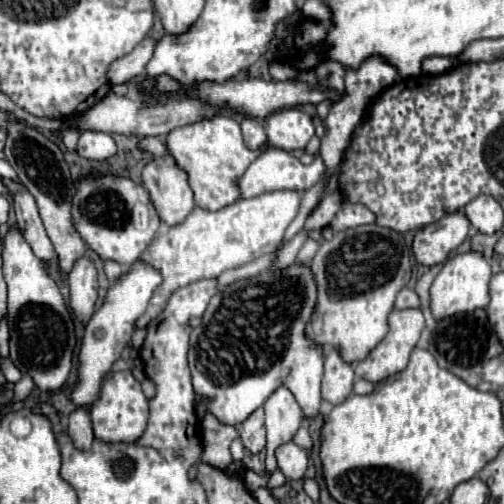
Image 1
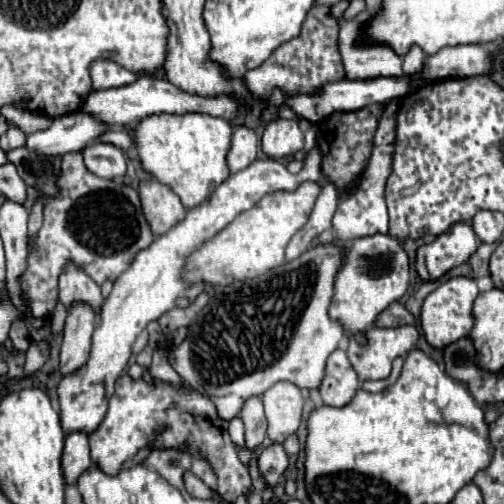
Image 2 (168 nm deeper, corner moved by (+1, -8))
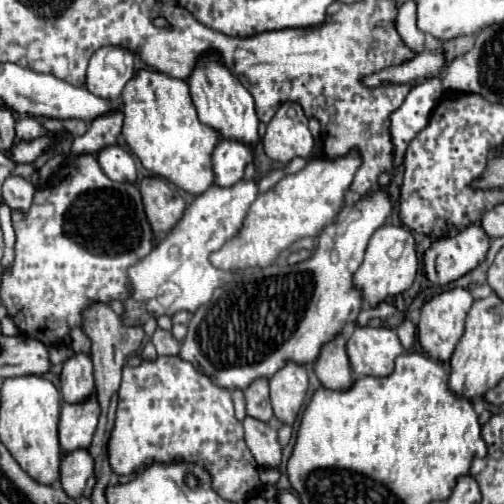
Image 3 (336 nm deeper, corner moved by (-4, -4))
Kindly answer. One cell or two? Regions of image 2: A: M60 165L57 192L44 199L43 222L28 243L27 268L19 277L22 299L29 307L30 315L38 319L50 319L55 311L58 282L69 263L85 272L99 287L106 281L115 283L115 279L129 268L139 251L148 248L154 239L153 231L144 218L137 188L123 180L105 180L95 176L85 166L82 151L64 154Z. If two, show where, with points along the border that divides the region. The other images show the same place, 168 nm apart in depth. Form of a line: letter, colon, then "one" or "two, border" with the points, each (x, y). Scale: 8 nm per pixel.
A: one

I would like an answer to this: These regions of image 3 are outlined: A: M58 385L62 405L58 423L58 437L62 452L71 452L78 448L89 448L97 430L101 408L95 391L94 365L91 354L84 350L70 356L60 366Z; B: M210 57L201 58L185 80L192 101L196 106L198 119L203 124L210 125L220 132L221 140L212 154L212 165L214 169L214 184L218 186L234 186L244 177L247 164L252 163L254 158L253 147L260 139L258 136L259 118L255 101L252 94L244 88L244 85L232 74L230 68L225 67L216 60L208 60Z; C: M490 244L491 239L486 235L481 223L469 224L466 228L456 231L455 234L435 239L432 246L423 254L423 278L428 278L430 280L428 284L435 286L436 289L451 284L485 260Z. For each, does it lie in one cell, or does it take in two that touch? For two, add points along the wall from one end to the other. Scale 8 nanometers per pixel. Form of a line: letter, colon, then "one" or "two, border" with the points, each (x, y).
A: two, border (94, 391), (80, 402), (62, 402)
B: two, border (221, 138), (238, 139), (252, 147)
C: one

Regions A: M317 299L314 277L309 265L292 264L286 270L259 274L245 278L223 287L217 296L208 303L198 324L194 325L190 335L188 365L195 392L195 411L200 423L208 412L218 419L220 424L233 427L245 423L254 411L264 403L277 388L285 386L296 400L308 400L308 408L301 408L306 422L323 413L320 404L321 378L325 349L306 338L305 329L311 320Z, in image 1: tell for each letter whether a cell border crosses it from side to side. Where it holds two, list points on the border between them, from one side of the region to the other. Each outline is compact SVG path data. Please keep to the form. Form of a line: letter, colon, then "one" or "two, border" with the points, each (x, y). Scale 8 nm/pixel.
A: one

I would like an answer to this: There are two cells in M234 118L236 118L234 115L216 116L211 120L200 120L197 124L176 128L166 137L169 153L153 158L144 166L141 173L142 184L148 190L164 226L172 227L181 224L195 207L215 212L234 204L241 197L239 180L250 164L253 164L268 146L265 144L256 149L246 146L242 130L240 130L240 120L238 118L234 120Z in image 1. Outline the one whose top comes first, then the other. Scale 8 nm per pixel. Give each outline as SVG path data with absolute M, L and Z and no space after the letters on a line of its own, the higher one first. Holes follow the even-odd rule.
M216 116L211 120L200 120L197 124L188 124L171 131L166 139L168 152L186 170L189 177L190 188L194 191L194 200L199 208L215 212L222 210L241 197L239 180L267 150L267 144L256 149L246 146L240 120L236 116Z
M170 153L153 158L144 166L141 175L142 184L148 190L164 226L172 227L181 224L190 215L190 212L193 212L194 208L197 207L194 191L190 188L188 173L178 166Z

